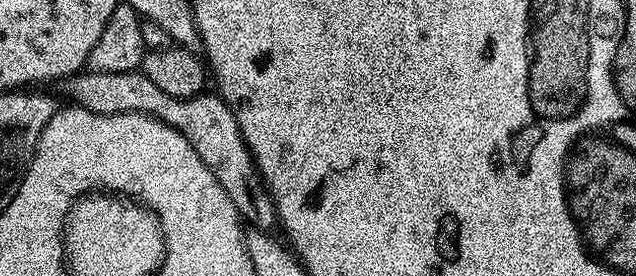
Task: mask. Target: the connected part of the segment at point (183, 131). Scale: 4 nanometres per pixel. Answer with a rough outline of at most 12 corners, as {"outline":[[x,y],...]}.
{"outline":[[139,69],[88,70],[64,94],[95,114],[145,114],[202,156],[249,227],[276,205],[232,107],[170,96]]}

